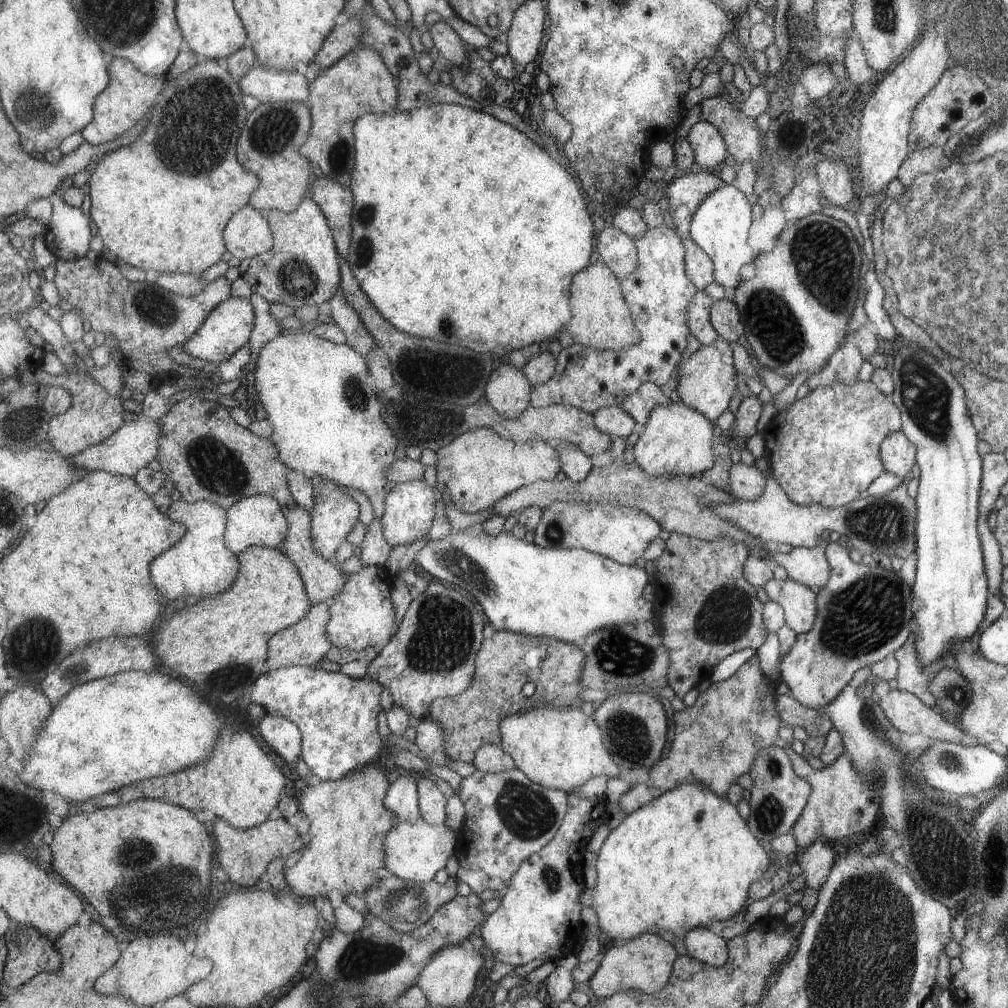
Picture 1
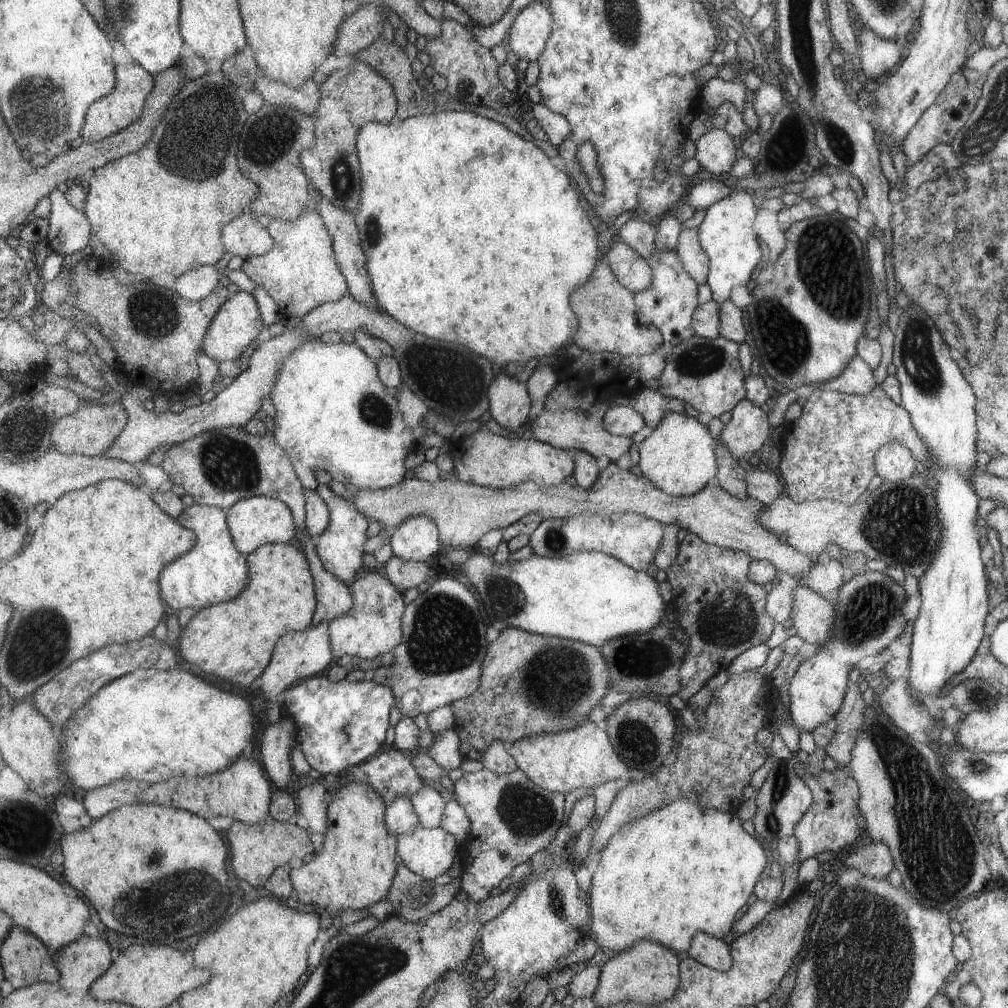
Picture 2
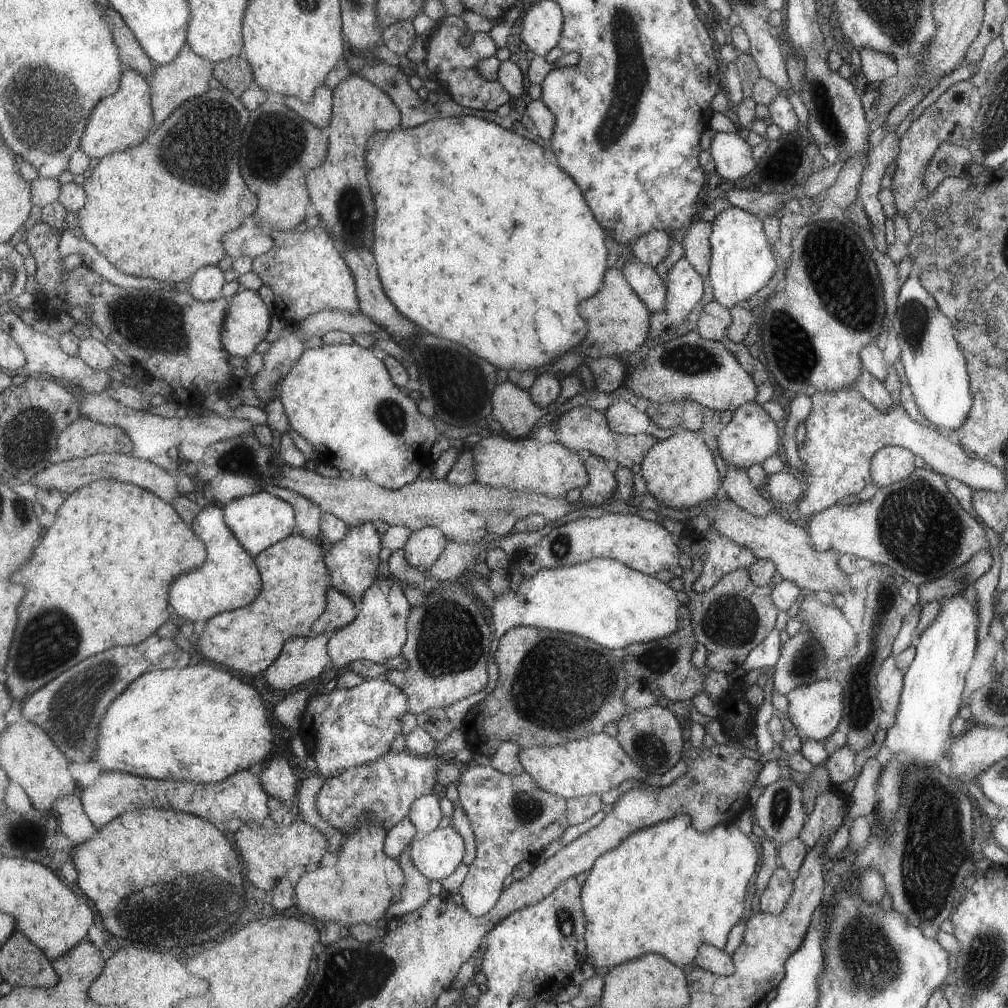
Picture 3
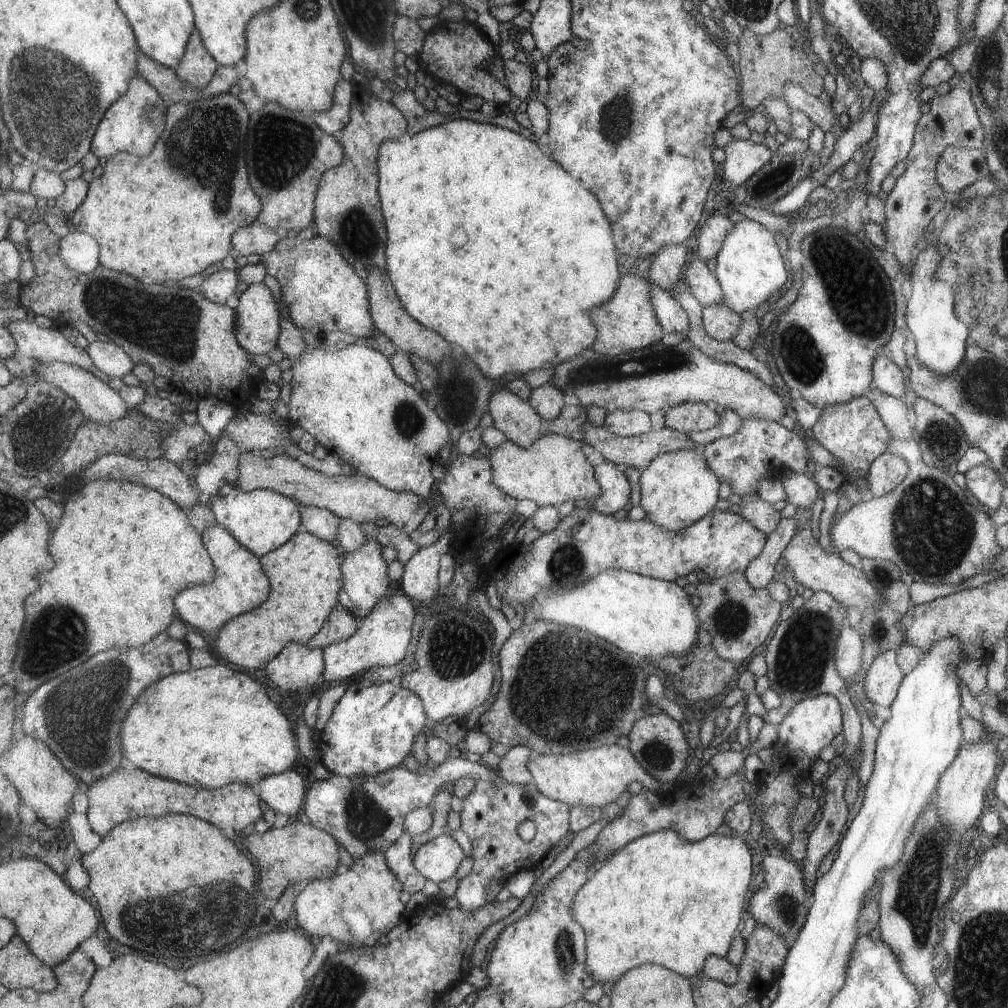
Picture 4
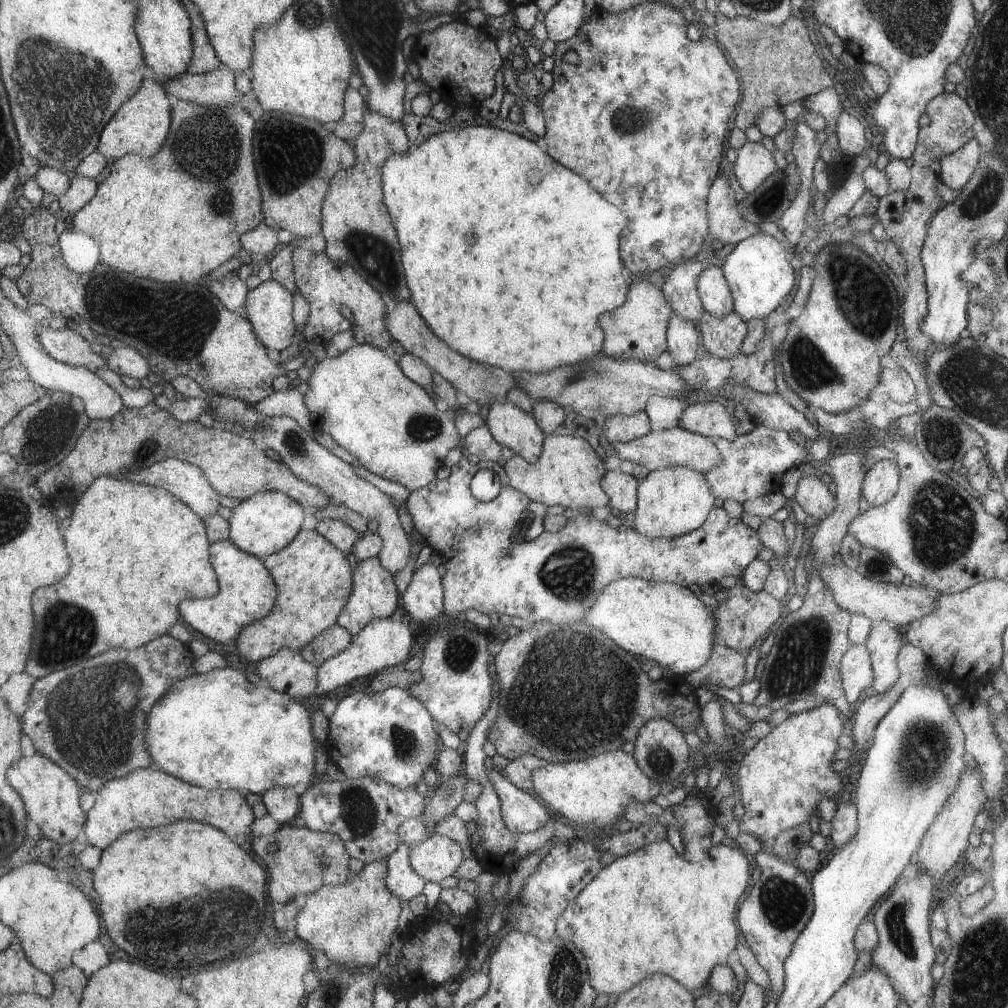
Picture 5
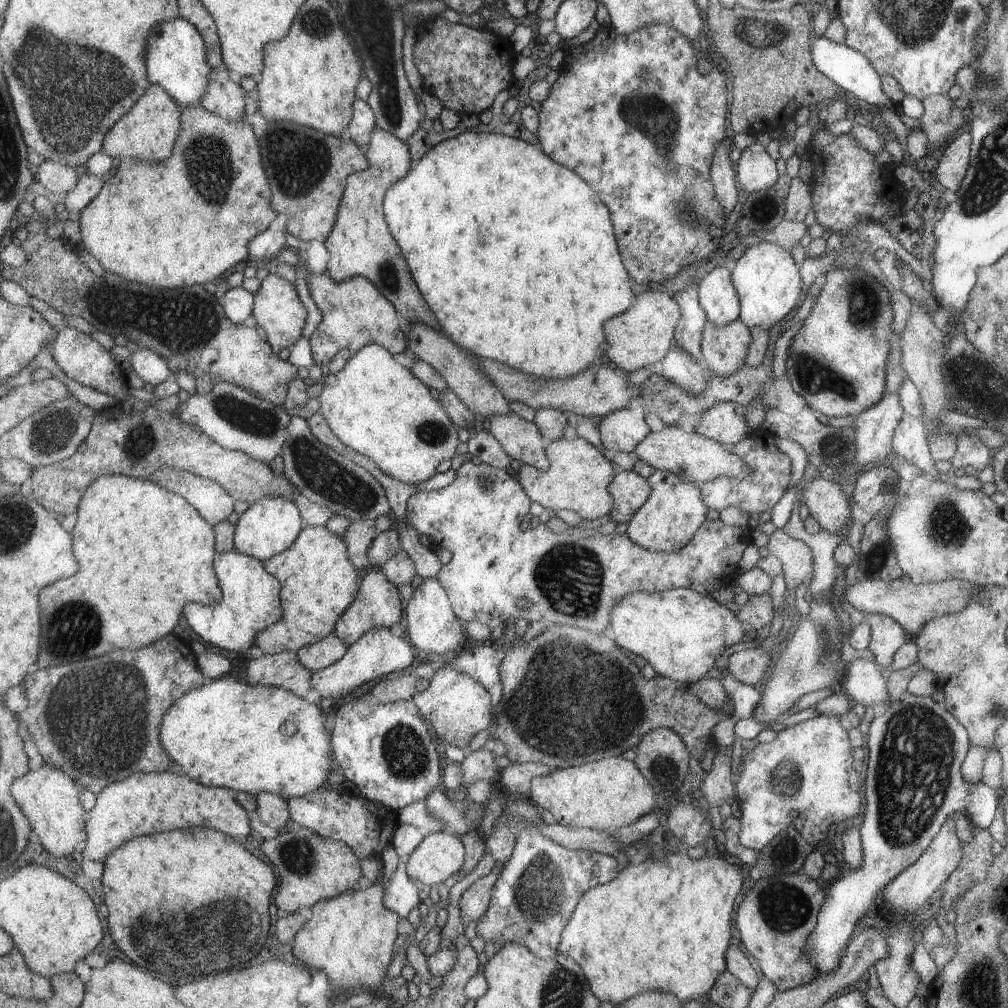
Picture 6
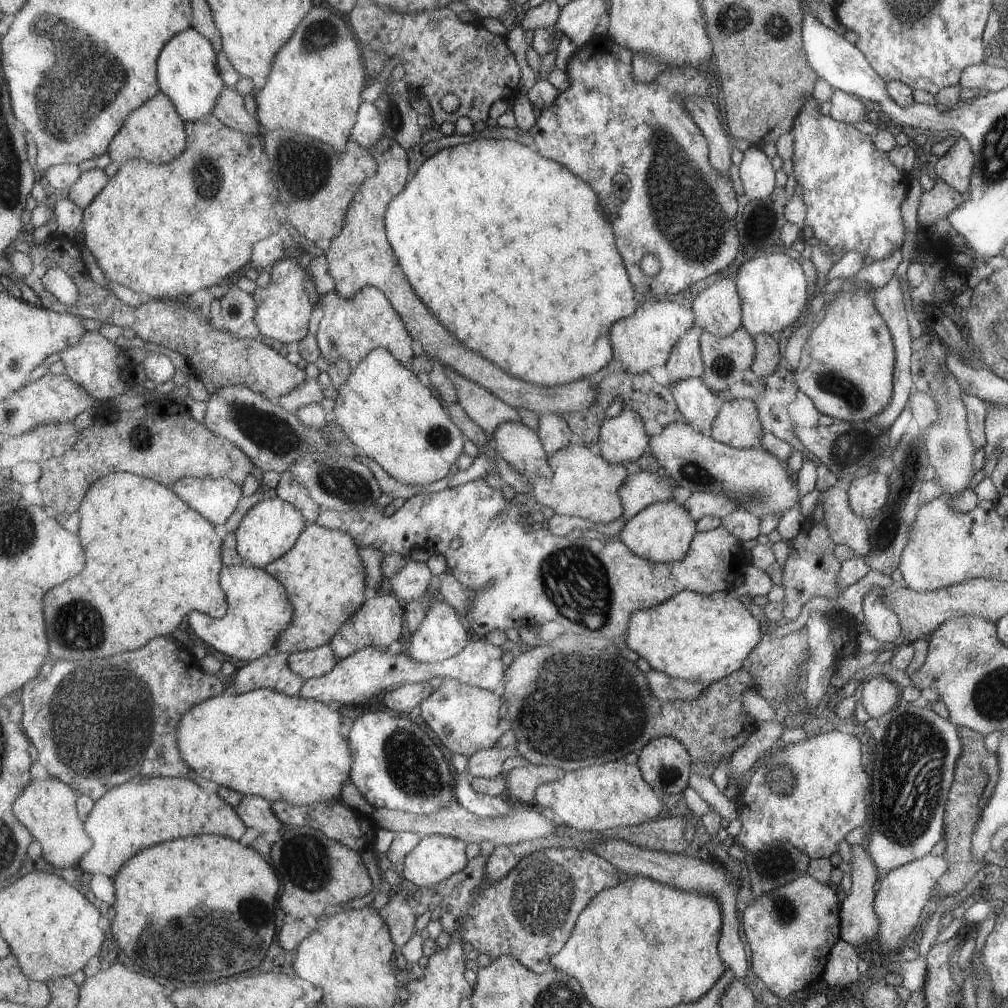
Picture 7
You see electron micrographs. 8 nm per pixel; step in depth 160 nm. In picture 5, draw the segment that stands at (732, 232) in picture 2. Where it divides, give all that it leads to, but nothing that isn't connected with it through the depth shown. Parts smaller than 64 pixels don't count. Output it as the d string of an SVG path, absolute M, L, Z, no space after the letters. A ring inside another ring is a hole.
M757 233L743 240L726 255L722 266L733 296L734 310L745 322L749 319L764 319L779 302L789 294L795 276L789 266L787 252L771 235Z

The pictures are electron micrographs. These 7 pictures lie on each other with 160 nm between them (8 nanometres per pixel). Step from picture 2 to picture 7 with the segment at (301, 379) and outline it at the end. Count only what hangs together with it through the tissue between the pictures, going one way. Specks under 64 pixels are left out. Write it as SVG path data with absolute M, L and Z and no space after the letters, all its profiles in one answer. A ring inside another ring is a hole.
M385 347L374 348L353 369L349 380L337 390L334 401L332 423L345 429L363 455L376 460L393 478L406 485L431 485L444 479L463 454L467 437L456 421L439 398L435 398L433 390Z

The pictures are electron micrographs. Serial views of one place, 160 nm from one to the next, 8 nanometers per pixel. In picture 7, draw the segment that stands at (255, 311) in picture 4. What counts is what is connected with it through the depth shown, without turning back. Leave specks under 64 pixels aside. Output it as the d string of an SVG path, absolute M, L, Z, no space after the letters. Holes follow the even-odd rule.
M284 258L271 269L271 279L265 288L257 288L254 297L257 301L257 314L253 318L266 337L277 339L283 344L299 343L311 330L312 316L315 312L311 294L308 291L308 268L301 268L295 259Z

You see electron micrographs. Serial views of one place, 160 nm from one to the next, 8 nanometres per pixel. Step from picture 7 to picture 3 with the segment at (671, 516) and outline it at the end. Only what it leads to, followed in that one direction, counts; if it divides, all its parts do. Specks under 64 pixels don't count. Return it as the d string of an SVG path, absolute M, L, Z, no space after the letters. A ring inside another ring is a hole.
M674 428L672 436L657 439L639 468L649 495L654 496L659 504L673 510L687 510L689 506L711 500L719 488L719 474L709 448L701 438L695 436L695 431L687 428Z

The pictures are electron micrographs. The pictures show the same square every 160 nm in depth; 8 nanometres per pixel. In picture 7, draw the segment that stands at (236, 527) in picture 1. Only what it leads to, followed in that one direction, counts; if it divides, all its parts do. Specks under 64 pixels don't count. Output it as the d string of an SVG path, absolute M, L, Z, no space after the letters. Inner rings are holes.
M278 495L262 500L245 515L236 530L239 554L246 564L264 569L296 546L307 525L308 522L301 509L293 503L283 500Z

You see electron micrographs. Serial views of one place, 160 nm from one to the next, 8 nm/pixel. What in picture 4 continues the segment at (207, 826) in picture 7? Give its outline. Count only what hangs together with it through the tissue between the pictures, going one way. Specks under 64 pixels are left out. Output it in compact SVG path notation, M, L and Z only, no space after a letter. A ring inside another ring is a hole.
M121 766L110 775L105 774L103 778L97 776L97 782L86 788L90 798L88 819L94 832L102 837L109 835L117 825L125 821L173 813L202 818L220 829L230 826L236 833L264 816L259 791L249 783L231 783L218 789L196 788L137 767Z

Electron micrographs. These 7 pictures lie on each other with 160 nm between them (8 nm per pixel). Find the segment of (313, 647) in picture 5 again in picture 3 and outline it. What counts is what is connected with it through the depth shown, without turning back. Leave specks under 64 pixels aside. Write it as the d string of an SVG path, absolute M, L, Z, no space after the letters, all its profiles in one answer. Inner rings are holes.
M333 586L329 588L327 607L320 620L313 624L312 636L319 636L323 632L335 633L357 619L357 608L354 601L347 594Z

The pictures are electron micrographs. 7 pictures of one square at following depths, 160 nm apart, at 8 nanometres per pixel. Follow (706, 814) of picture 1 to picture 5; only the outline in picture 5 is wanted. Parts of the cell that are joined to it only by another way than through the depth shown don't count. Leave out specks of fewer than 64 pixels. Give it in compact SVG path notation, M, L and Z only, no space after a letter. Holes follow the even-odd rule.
M668 840L652 842L625 856L617 857L616 860L605 865L592 882L564 908L562 914L555 922L554 934L561 939L570 940L580 949L580 952L584 955L585 964L588 969L588 979L591 981L593 990L595 990L596 993L602 992L607 995L620 995L622 992L628 991L631 987L635 987L637 983L641 983L645 977L655 974L667 974L669 978L684 985L684 987L691 992L694 988L706 987L708 976L713 971L713 968L725 965L727 956L729 956L731 950L738 945L737 928L735 928L733 914L735 914L735 904L739 902L739 896L743 894L743 890L747 889L749 872L747 872L747 862L743 860L743 856L733 847L719 843L716 846L711 845L706 853L707 856L702 860L689 862L688 858L682 853L677 852Z

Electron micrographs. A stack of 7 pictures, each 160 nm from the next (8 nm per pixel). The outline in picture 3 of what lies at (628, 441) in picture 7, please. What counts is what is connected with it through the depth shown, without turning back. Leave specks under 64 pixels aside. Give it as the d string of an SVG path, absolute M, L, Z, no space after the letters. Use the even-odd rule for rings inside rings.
M622 400L611 404L604 412L608 428L613 433L621 435L645 433L651 424L647 413L635 409L629 402Z

